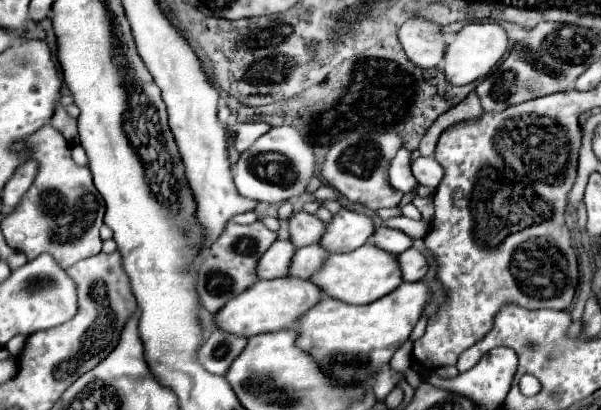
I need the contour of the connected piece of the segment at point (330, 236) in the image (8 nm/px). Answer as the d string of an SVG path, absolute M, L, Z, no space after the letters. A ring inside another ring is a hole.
M341 208L333 222L327 224L325 236L321 238L321 246L325 246L329 252L351 252L359 246L363 246L375 230L375 224L369 216L351 212Z

